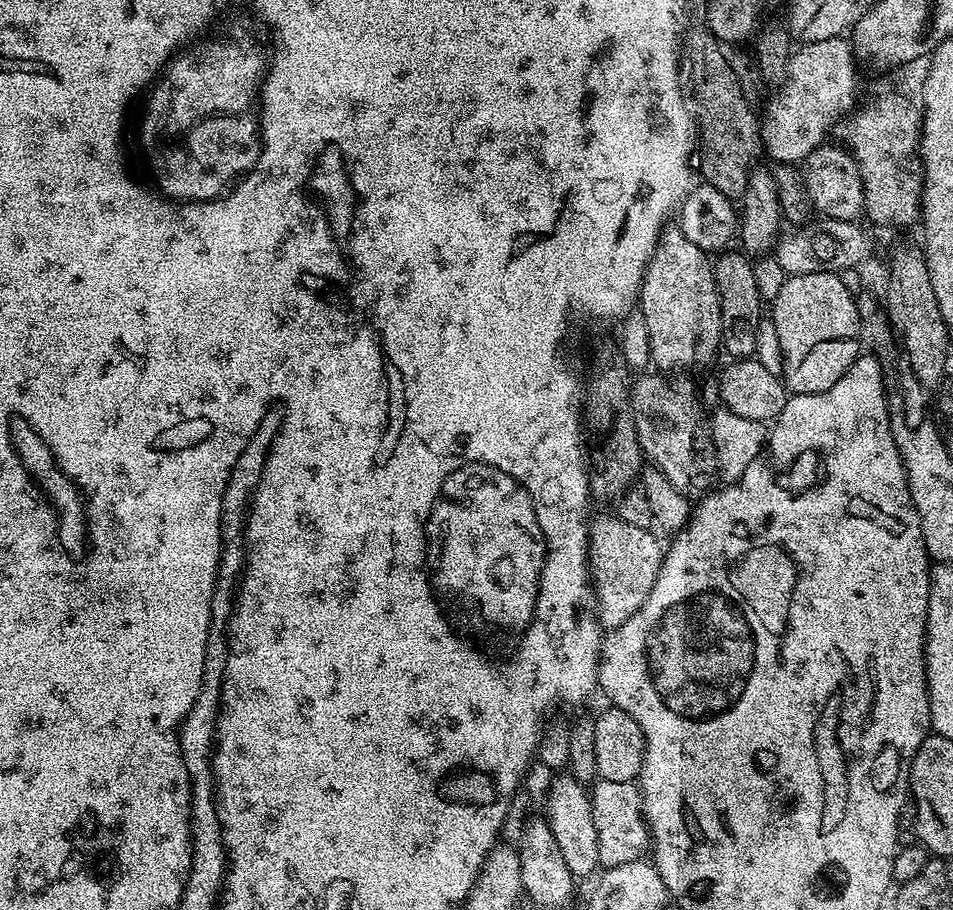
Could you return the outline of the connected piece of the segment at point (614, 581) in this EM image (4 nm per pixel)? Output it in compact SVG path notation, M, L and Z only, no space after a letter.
M616 514L611 516L609 520L593 519L588 529L590 583L594 593L596 619L604 630L622 626L626 618L638 614L650 590L654 590L654 582L665 554L655 531L632 526Z

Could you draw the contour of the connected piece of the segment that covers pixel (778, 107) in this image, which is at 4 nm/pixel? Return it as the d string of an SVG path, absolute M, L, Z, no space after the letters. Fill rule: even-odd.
M835 36L822 42L801 43L793 51L792 61L788 67L788 77L784 83L779 85L776 97L768 104L764 116L762 112L762 123L760 134L763 147L773 156L780 160L781 165L792 166L797 162L808 159L815 148L829 139L828 131L835 129L857 107L856 101L856 63L858 57L847 39Z

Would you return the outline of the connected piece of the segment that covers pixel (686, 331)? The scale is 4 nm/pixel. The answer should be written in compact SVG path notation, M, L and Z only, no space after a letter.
M678 226L665 227L656 253L648 263L642 282L642 318L646 333L646 352L664 374L680 374L683 368L704 368L722 348L720 339L720 295L709 253L694 246Z

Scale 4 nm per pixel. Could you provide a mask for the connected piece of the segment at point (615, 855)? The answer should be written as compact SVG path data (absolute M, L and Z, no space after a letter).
M597 779L591 785L590 795L594 827L598 830L600 868L605 870L626 862L645 859L650 852L650 833L648 823L644 821L639 787L635 783Z

